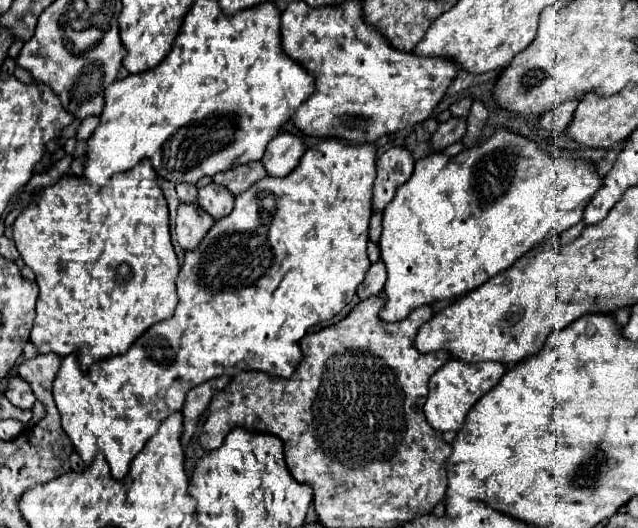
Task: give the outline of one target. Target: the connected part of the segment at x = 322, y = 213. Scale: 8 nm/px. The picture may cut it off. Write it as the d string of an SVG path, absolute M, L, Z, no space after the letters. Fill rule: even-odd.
M322 139L320 143L316 143L314 147L310 147L304 153L298 167L290 175L286 175L286 177L264 177L258 183L254 183L248 191L240 193L236 197L234 211L230 215L218 219L196 249L186 251L182 269L176 277L178 307L176 307L176 313L174 313L172 319L154 323L150 329L146 329L132 343L132 347L126 353L116 355L116 357L108 357L104 361L98 361L92 367L88 367L88 371L80 369L80 361L76 359L76 355L66 355L62 359L62 367L60 367L58 375L54 379L52 393L54 393L56 407L62 415L62 427L68 433L68 437L72 439L72 443L74 443L76 451L80 453L80 457L84 459L84 463L88 465L98 453L104 453L106 461L110 463L112 477L122 479L128 473L132 457L136 457L140 453L140 449L144 447L144 443L152 435L156 435L160 423L184 405L184 397L186 397L186 391L190 387L200 385L200 383L204 383L212 377L220 377L220 375L234 377L236 373L250 371L250 369L266 371L266 373L272 373L272 375L278 375L278 377L292 375L292 371L296 371L296 365L302 361L300 339L306 335L306 331L312 325L316 325L320 321L326 321L326 319L332 319L344 305L348 305L352 301L352 297L356 295L356 289L364 281L366 271L370 269L370 259L366 255L366 243L368 243L368 227L370 227L370 217L372 217L372 183L374 183L374 179L376 179L376 145L374 143L346 145L346 143L340 143L336 139Z

